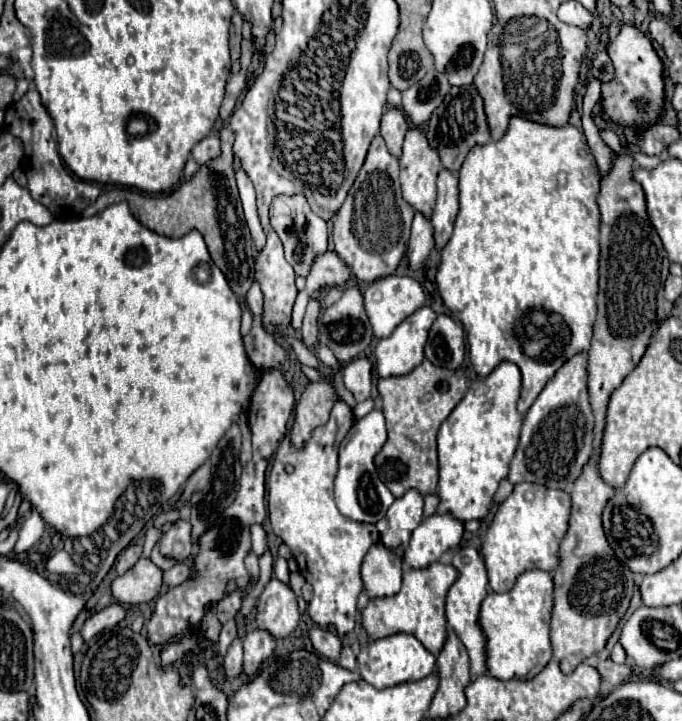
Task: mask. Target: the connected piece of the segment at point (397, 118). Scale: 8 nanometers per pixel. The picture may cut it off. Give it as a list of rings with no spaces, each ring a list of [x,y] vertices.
[[[386,109],[386,113],[382,115],[382,125],[380,125],[380,135],[386,141],[388,151],[398,159],[402,155],[402,141],[406,131],[410,129],[408,119],[404,119],[404,113],[400,109]]]

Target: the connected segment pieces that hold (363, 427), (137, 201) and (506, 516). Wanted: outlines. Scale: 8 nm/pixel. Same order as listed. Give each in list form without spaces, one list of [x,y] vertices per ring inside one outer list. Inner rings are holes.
[[[372,409],[368,415],[354,421],[354,425],[350,427],[348,435],[340,445],[340,457],[338,457],[340,469],[334,479],[336,505],[346,517],[354,521],[378,523],[378,519],[382,519],[388,507],[394,503],[392,493],[378,479],[376,467],[374,467],[374,455],[382,449],[384,443],[386,443],[386,417],[382,409]]]
[[[224,127],[220,129],[220,155],[216,159],[210,159],[208,163],[200,165],[200,169],[192,175],[190,181],[180,183],[178,189],[174,189],[170,195],[160,195],[160,197],[148,197],[140,195],[130,189],[112,189],[108,193],[102,193],[98,201],[88,207],[86,215],[94,215],[96,211],[102,211],[104,207],[126,201],[132,215],[150,231],[156,231],[158,235],[166,237],[182,237],[184,233],[198,229],[208,245],[212,261],[222,269],[226,275],[232,291],[236,295],[246,295],[254,281],[254,251],[252,251],[252,237],[242,213],[242,203],[238,197],[236,189],[236,179],[234,179],[234,169],[232,169],[232,143],[234,143],[234,133]]]
[[[538,483],[514,485],[512,493],[498,507],[482,543],[488,583],[496,593],[510,591],[516,577],[528,569],[554,571],[560,565],[558,547],[568,531],[570,507],[570,495],[562,489],[548,489]]]

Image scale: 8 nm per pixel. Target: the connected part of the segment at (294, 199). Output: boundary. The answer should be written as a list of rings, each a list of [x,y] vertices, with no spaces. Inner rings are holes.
[[[276,195],[276,199],[272,199],[272,205],[270,205],[270,225],[278,233],[282,245],[284,245],[286,261],[294,267],[296,275],[306,277],[314,257],[328,249],[328,225],[326,225],[326,221],[320,219],[312,211],[312,207],[304,199],[304,195]]]

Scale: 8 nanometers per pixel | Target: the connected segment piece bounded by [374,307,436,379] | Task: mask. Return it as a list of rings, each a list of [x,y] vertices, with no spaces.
[[[420,307],[404,319],[390,337],[380,339],[374,351],[380,379],[406,375],[422,363],[428,331],[434,319],[436,313],[430,307]]]

